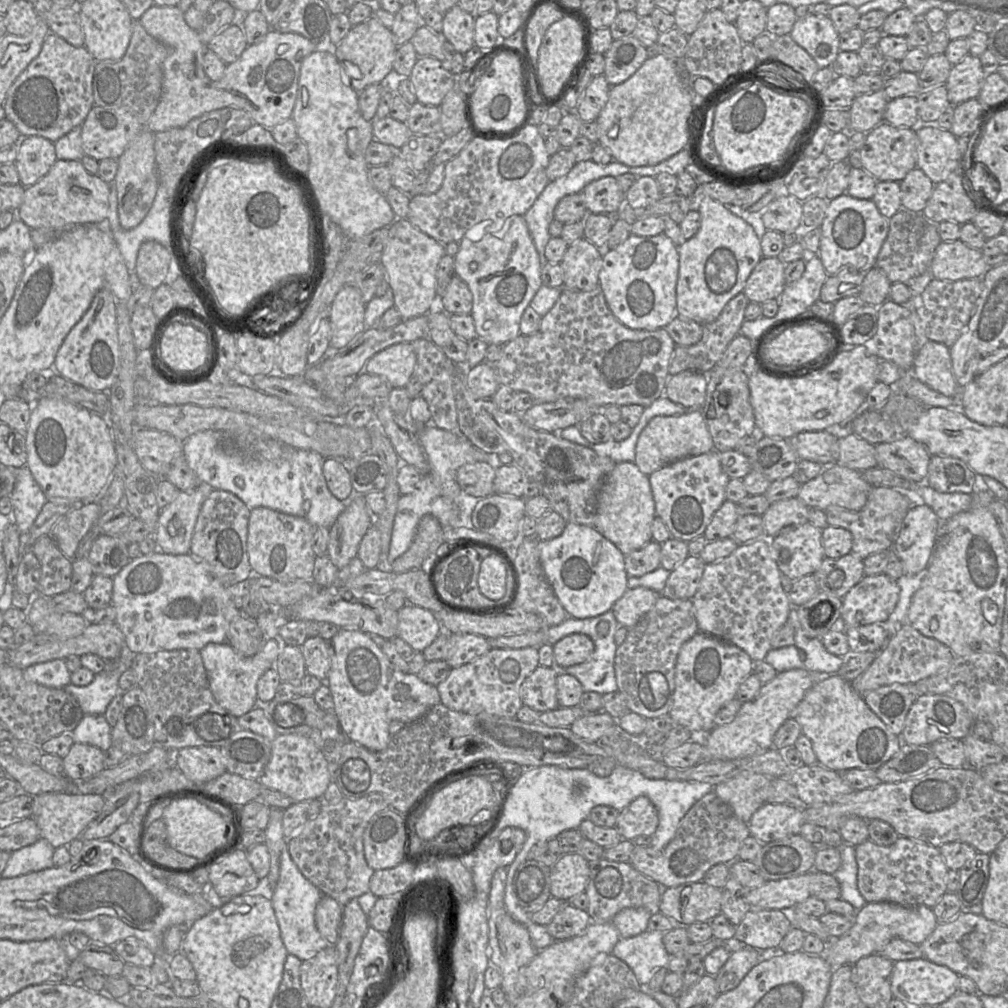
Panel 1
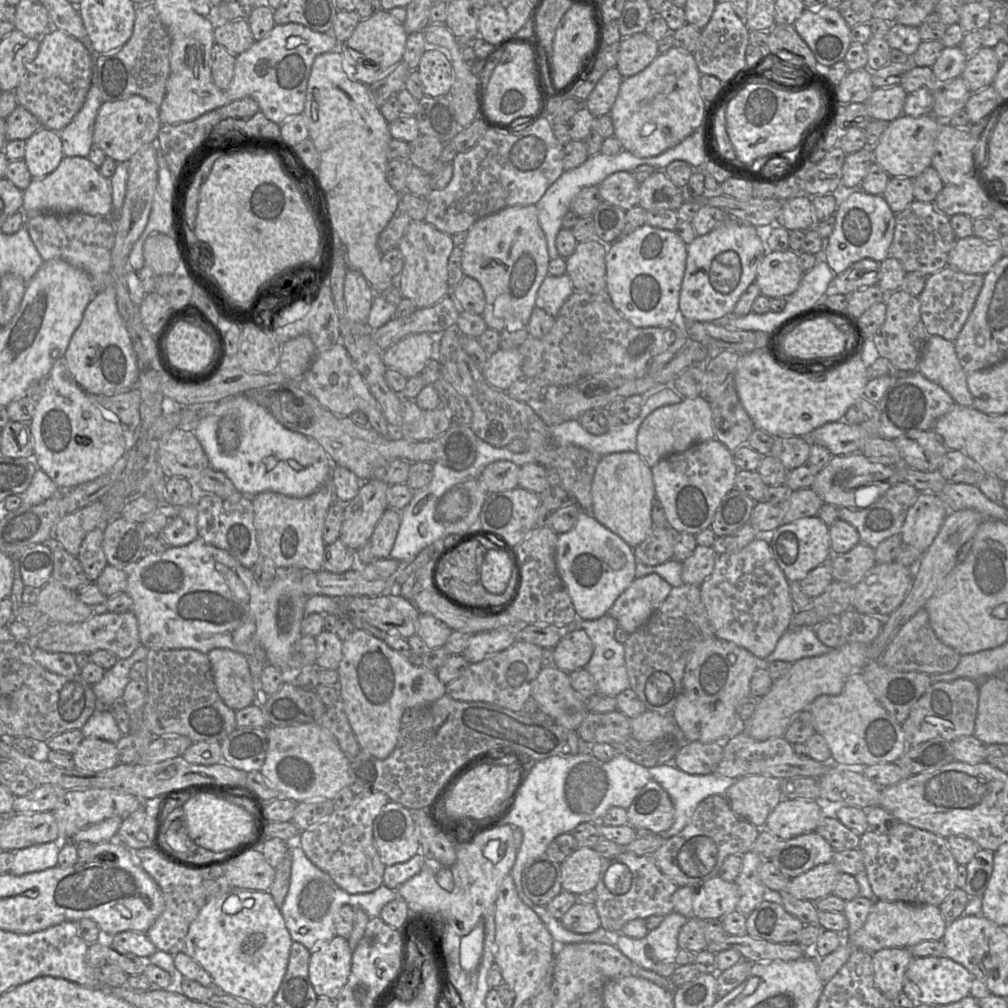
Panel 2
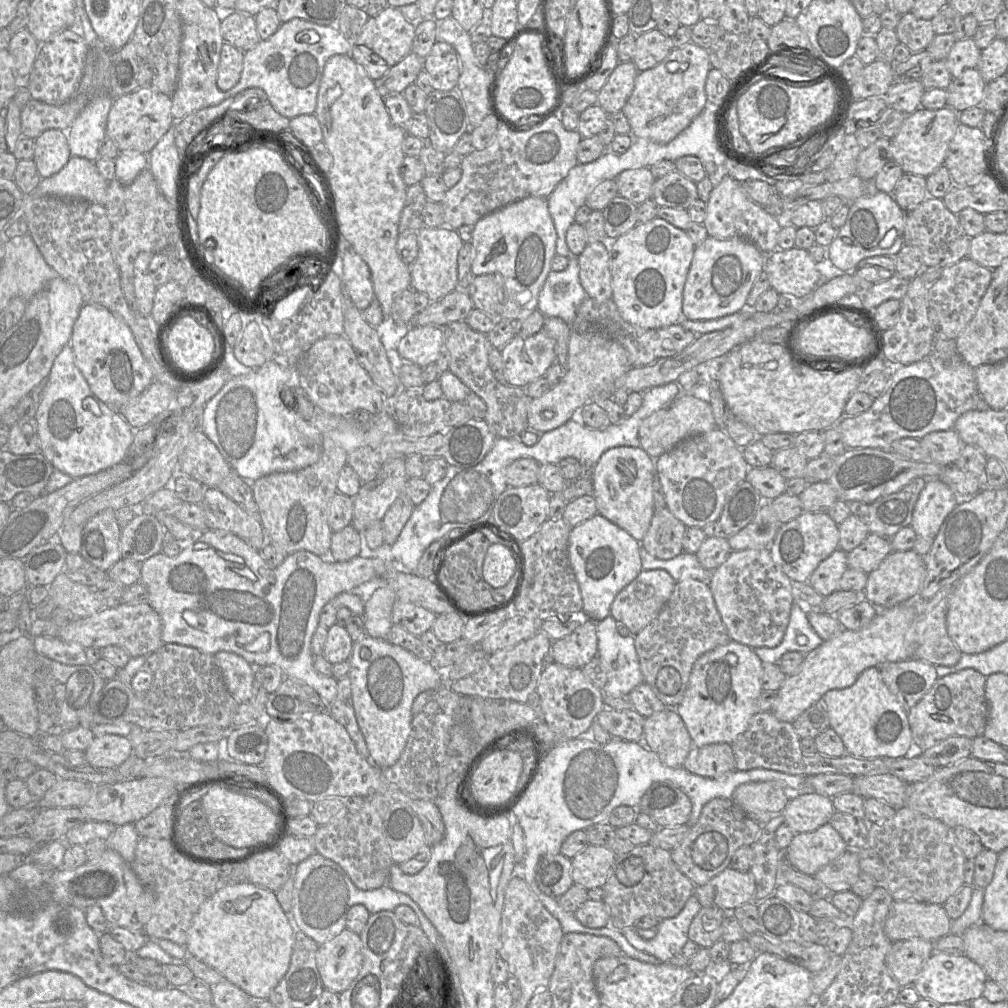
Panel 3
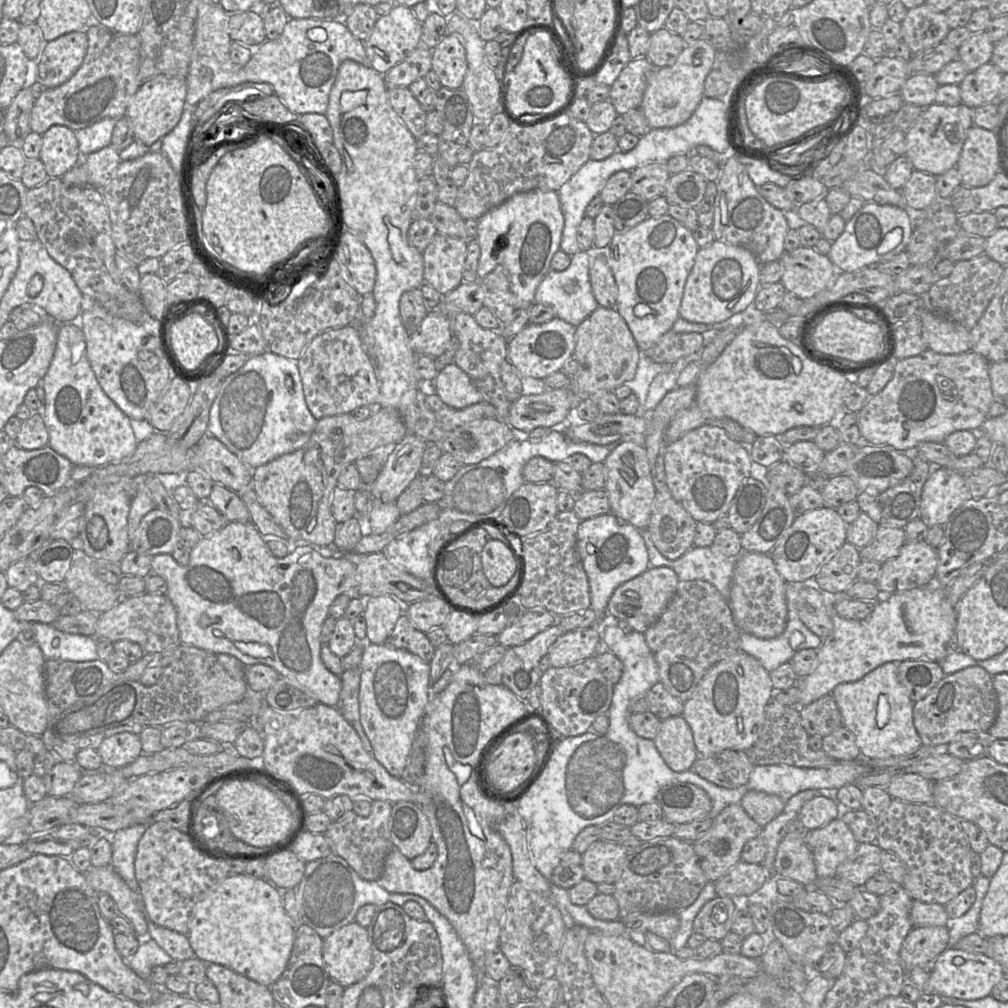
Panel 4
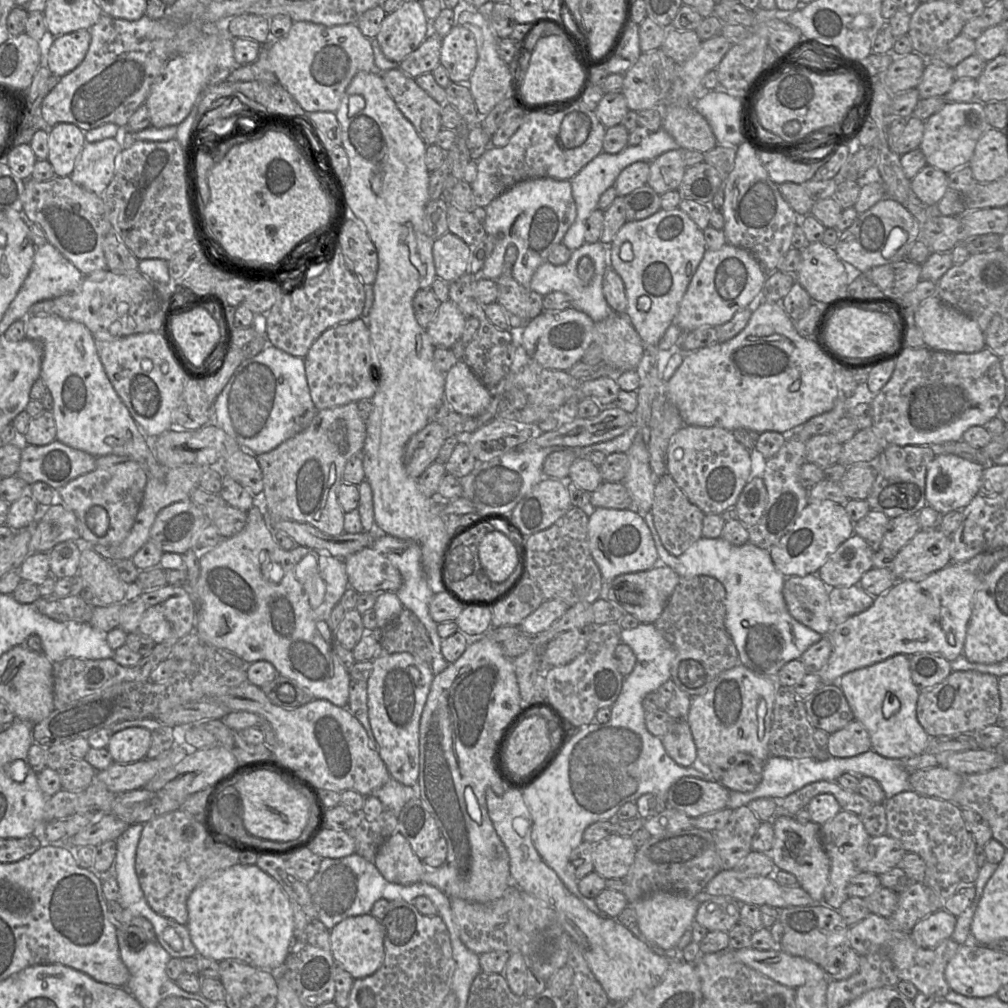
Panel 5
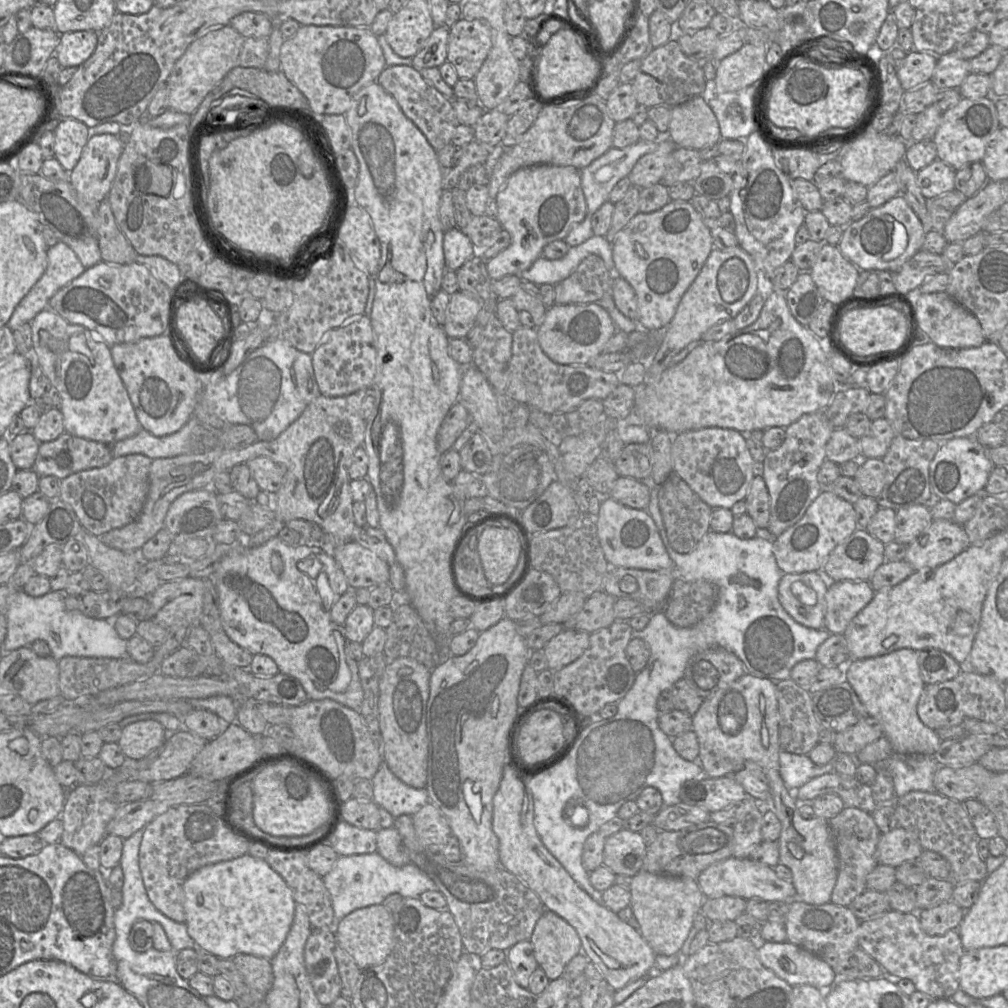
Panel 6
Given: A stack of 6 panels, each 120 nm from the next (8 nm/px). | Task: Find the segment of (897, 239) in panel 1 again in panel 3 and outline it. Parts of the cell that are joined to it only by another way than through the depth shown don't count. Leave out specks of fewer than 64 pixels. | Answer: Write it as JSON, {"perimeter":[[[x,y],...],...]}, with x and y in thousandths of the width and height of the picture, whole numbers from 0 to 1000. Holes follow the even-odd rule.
{"perimeter":[[[920,195],[907,207],[897,210],[897,242],[913,247],[917,265],[936,266],[960,255],[964,235],[957,231],[951,222],[949,213],[938,204],[935,197]]]}

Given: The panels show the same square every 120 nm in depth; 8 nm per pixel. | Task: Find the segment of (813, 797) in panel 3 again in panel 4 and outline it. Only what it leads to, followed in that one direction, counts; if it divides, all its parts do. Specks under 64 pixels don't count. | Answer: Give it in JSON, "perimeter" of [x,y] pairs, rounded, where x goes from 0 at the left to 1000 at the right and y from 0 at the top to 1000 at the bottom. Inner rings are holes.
{"perimeter":[[[813,789],[801,795],[792,811],[800,823],[807,823],[831,812],[835,801],[824,791]]]}

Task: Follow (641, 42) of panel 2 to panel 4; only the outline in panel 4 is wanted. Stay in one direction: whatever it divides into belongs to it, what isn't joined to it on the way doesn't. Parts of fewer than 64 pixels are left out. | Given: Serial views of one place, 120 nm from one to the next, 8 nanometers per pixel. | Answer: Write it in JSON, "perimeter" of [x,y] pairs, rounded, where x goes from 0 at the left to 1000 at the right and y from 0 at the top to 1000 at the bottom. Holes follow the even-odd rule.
{"perimeter":[[[658,27],[645,35],[640,57],[650,67],[657,67],[668,64],[680,47],[675,35]]]}

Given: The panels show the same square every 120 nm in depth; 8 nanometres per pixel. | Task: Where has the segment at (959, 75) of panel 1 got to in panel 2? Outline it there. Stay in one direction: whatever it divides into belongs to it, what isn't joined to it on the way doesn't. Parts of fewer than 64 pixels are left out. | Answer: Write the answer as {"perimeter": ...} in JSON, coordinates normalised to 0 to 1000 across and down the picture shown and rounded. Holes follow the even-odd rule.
{"perimeter":[[[973,47],[967,54],[960,57],[953,76],[961,90],[967,92],[983,85],[992,67],[985,48]]]}

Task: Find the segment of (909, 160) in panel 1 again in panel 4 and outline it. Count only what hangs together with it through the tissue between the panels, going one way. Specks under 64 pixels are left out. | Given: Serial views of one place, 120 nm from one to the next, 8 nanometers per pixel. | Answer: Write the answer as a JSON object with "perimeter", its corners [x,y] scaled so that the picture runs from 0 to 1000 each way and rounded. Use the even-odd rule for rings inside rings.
{"perimeter":[[[926,102],[917,107],[909,121],[898,131],[898,155],[907,169],[927,175],[934,174],[948,165],[959,131],[965,125],[965,108],[956,103],[938,105]]]}

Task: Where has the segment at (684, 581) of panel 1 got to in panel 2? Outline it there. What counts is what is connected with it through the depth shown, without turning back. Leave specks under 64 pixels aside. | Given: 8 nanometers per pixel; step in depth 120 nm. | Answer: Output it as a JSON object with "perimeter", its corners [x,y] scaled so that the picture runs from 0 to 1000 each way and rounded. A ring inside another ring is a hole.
{"perimeter":[[[691,541],[687,551],[677,559],[678,578],[695,581],[707,567],[711,553],[706,542]]]}

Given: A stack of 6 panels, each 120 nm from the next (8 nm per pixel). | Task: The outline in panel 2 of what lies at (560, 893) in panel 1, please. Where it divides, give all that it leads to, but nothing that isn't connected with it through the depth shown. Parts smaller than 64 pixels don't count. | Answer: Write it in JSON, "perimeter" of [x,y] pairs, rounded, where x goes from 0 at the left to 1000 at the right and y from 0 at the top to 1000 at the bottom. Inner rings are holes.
{"perimeter":[[[577,840],[557,855],[558,882],[570,888],[588,883],[594,873],[599,851],[588,841]]]}

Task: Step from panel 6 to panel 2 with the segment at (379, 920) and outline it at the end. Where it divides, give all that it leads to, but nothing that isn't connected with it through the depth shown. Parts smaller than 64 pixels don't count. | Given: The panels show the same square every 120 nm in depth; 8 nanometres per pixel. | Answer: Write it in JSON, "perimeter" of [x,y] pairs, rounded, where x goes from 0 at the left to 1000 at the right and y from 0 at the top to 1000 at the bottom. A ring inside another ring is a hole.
{"perimeter":[[[335,928],[309,946],[306,964],[314,988],[335,989],[348,964],[349,946],[345,933]]]}

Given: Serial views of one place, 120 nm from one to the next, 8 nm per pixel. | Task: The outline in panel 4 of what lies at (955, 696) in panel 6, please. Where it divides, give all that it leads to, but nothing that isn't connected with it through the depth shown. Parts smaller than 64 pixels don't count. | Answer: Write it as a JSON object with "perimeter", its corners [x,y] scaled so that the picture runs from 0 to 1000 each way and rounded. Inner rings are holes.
{"perimeter":[[[972,661],[938,670],[920,689],[907,696],[906,717],[916,739],[939,740],[953,726],[979,726],[990,708],[985,671]]]}

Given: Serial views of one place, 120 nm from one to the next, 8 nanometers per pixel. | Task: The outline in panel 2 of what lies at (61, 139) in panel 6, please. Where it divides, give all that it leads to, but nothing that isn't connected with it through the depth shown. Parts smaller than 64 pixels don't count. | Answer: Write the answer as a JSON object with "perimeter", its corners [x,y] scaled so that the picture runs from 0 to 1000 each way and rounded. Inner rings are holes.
{"perimeter":[[[42,126],[26,139],[24,160],[33,178],[52,172],[63,156],[59,131]]]}

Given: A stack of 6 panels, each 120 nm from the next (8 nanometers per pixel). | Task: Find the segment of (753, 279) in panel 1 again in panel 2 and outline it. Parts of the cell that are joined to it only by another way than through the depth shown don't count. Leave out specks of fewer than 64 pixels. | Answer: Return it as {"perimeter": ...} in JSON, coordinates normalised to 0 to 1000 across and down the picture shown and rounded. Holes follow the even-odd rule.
{"perimeter":[[[761,249],[752,265],[749,281],[754,292],[781,297],[791,288],[798,271],[791,250]]]}

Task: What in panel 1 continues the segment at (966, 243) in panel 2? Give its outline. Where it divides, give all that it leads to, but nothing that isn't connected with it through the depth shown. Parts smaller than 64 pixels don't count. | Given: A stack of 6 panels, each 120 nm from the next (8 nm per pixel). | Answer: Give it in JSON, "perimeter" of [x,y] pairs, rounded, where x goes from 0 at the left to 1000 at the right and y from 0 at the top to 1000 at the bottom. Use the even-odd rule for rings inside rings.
{"perimeter":[[[949,237],[933,240],[925,256],[923,273],[928,277],[943,279],[974,276],[980,266],[973,247]]]}

